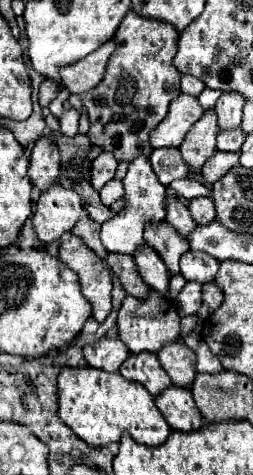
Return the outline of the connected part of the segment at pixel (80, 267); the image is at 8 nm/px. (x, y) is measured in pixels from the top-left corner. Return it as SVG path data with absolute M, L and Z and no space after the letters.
M70 236L60 244L60 260L78 274L82 294L92 304L92 316L98 322L104 322L112 310L112 272L96 256L94 250L84 246L84 240L80 236Z

